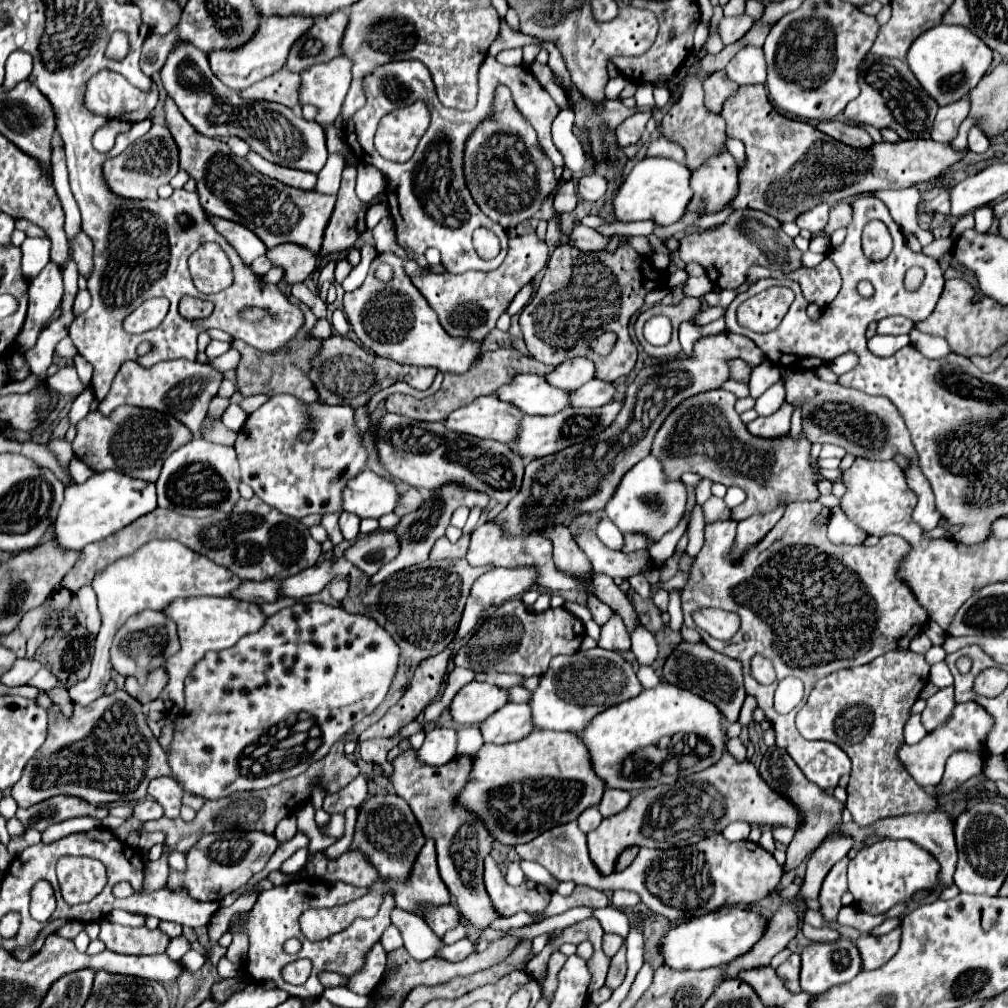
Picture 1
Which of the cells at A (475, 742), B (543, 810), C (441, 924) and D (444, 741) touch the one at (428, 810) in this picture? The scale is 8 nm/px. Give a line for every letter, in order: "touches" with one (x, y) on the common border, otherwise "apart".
A: touches (465, 754)
B: touches (469, 808)
C: touches (457, 909)
D: touches (432, 764)

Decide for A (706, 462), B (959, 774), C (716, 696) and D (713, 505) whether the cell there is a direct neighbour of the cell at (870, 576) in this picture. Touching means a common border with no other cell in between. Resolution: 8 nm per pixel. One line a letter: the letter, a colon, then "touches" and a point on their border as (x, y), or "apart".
A: touches (801, 501)
B: apart
C: touches (734, 658)
D: touches (718, 521)

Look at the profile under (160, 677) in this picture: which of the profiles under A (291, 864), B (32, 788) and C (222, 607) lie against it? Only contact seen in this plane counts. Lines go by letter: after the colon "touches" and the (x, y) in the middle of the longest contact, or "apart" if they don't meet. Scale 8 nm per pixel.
A: apart
B: touches (135, 698)
C: touches (167, 682)

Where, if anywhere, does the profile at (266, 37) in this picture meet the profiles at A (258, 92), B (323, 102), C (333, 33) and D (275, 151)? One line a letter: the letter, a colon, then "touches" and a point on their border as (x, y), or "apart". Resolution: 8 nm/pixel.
A: touches (262, 78)
B: apart
C: touches (296, 41)
D: touches (218, 77)

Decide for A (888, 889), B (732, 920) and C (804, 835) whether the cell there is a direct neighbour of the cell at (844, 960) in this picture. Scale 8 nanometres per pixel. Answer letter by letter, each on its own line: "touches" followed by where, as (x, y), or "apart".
A: apart
B: apart
C: apart

